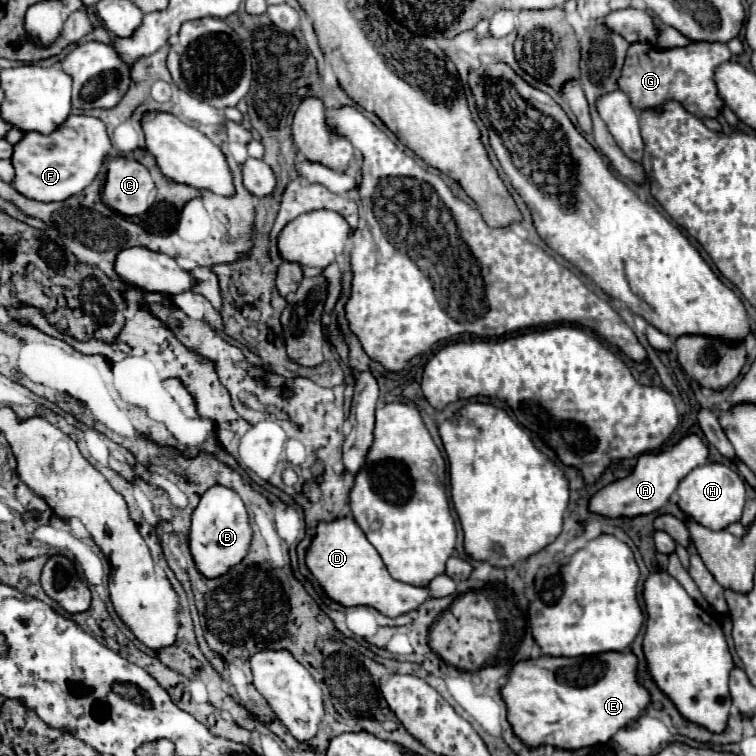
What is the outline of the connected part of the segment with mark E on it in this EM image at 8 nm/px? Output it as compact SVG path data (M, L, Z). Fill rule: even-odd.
M630 648L624 652L602 652L578 658L540 656L538 660L518 662L510 670L510 680L502 688L502 696L508 706L508 720L514 732L530 748L540 744L552 744L558 748L584 748L598 742L604 744L650 706L650 692L638 682L636 670L638 658Z

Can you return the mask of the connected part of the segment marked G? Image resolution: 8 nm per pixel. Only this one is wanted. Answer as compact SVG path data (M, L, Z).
M692 42L684 48L660 50L652 44L630 44L628 60L624 62L624 72L620 76L620 90L628 92L632 106L658 110L666 100L678 100L688 112L698 114L698 118L716 118L722 110L722 100L714 84L714 68L732 58L726 44L716 42Z

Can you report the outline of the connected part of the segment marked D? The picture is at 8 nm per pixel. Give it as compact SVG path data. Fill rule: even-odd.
M338 518L338 520L332 520L332 522L320 522L318 524L318 534L316 534L316 538L312 540L312 544L306 552L306 564L312 570L312 574L316 576L316 580L320 582L320 586L324 588L324 592L332 600L340 602L342 606L360 606L360 604L364 604L364 606L376 608L384 616L396 618L398 614L406 614L406 612L416 610L420 604L424 604L430 598L428 586L404 584L404 582L398 582L390 576L390 572L388 572L386 564L382 562L378 550L368 542L366 534L362 532L362 528L356 524L354 518Z

